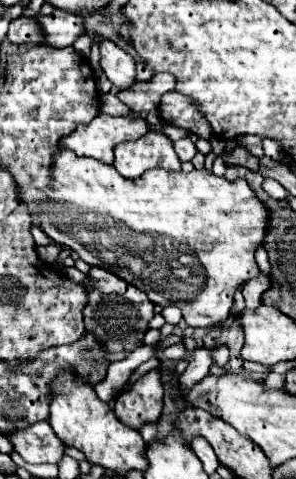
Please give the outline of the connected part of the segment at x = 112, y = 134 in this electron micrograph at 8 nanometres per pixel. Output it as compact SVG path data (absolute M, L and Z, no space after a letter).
M100 113L90 123L80 123L70 135L62 137L60 147L112 165L112 151L118 143L136 141L146 133L148 125L138 115L112 117Z

